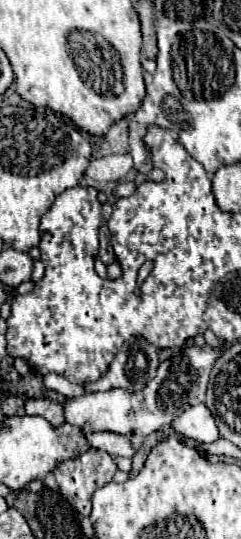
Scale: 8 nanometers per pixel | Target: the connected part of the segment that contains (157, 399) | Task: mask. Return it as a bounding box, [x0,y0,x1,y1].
[63,346,219,436]

